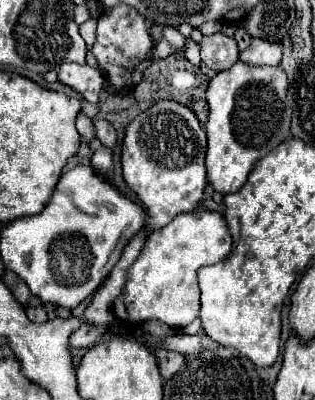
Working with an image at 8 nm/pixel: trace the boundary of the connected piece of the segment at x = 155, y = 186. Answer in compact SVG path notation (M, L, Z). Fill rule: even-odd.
M157 101L129 123L121 145L123 177L147 207L155 229L167 225L179 213L193 211L201 201L207 185L205 147L201 123L189 107L175 101Z

